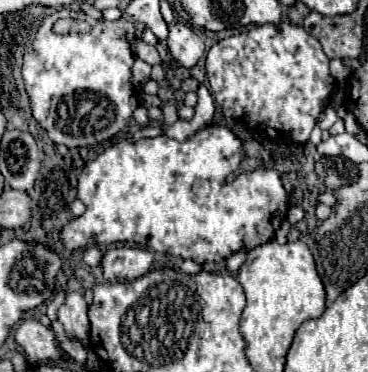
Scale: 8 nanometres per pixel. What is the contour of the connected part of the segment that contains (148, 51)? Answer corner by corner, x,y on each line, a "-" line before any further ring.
133,38
131,40
131,50
133,50
133,54
137,56
137,58
141,58
143,62
147,62
147,64
161,64
161,58
159,58
159,52
157,52
157,48
155,46
151,46
151,44
147,44
147,42
143,42
141,38

